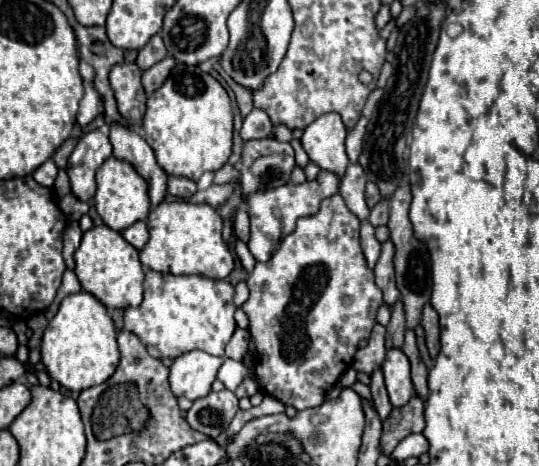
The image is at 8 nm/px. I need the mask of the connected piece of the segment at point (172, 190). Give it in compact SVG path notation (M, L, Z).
M168 177L168 193L176 199L190 199L196 193L196 183L186 177Z

